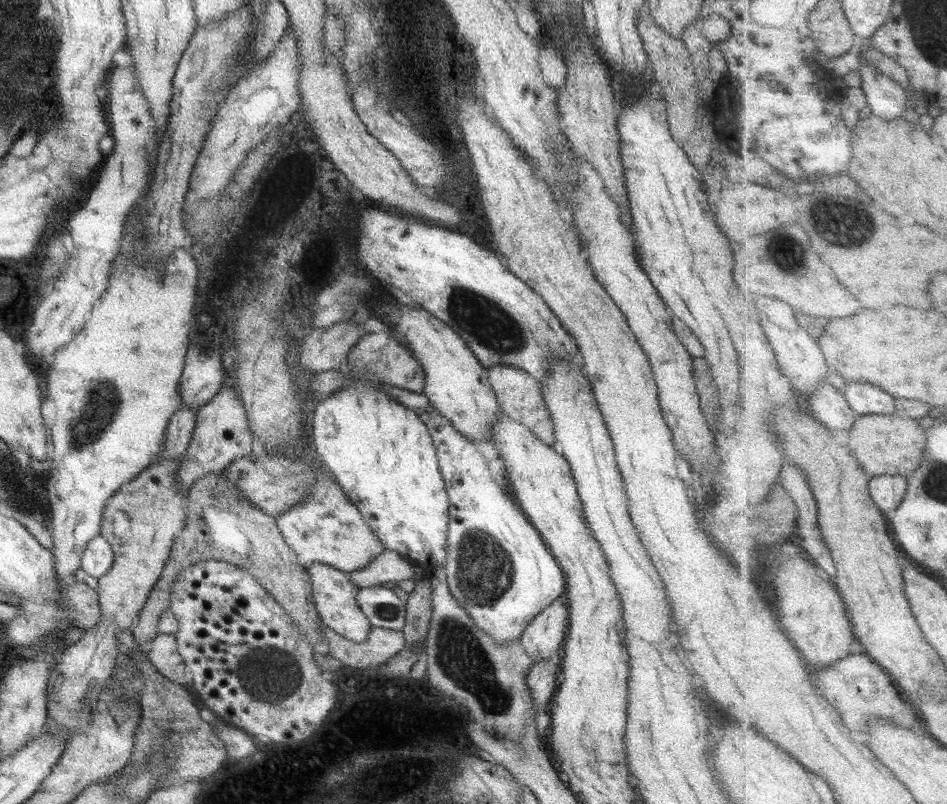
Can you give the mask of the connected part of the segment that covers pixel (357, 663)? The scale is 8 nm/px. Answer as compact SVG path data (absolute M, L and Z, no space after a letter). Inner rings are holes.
M321 624L321 631L324 635L324 644L327 644L328 654L332 660L338 660L346 669L365 669L379 664L384 664L388 659L391 659L395 654L404 650L406 647L406 639L404 633L400 631L388 630L385 628L372 627L369 630L369 636L366 637L363 643L355 643L343 636L340 636L334 630L328 628L326 625Z

